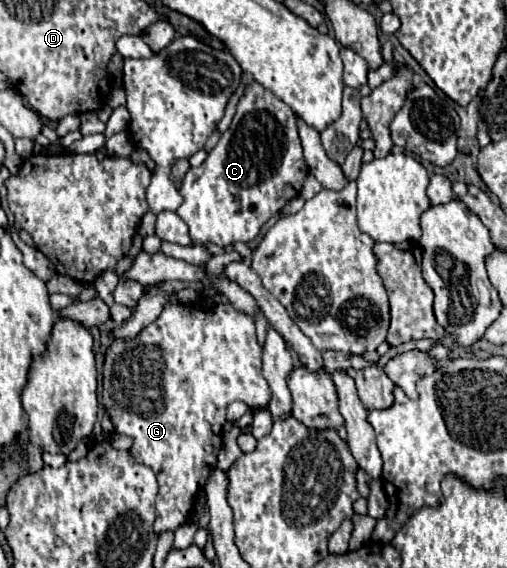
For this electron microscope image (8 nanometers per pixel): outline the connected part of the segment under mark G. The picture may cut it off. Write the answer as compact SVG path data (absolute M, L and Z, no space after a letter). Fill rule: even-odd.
M168 303L166 309L162 311L162 315L152 325L148 325L136 339L114 341L108 347L106 357L104 357L104 369L102 369L102 375L104 375L102 401L104 401L104 407L106 407L106 411L108 411L108 415L110 415L112 423L114 423L114 431L116 433L122 433L122 435L128 435L128 437L134 439L134 445L130 449L130 455L138 463L148 465L156 473L156 477L158 477L160 491L158 491L158 497L156 497L156 523L154 523L156 533L164 533L168 529L174 531L174 529L178 529L186 521L186 517L192 511L194 495L206 485L206 479L216 469L216 457L218 457L218 451L222 447L220 431L222 431L222 425L226 421L226 405L232 403L232 401L242 401L242 403L246 403L252 409L260 409L260 407L266 407L268 405L268 401L270 401L270 387L268 387L268 381L262 375L262 361L260 361L260 357L262 357L262 347L258 345L254 319L248 317L248 313L240 313L230 303L228 305L216 305L212 311L200 311L196 307L188 307L188 305L182 305L182 303L178 303L178 305Z

